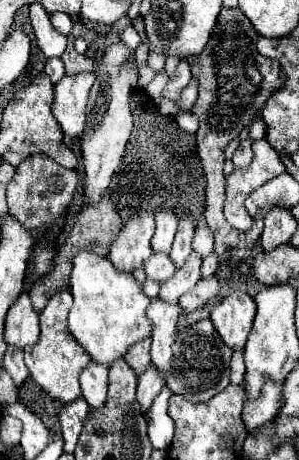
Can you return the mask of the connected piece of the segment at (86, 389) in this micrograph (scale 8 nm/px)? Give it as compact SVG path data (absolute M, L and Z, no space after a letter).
M90 362L90 366L84 368L80 374L80 384L82 384L82 398L90 404L90 410L102 408L108 392L108 368Z

